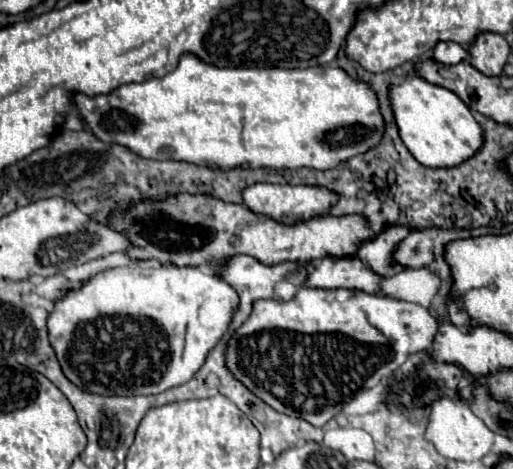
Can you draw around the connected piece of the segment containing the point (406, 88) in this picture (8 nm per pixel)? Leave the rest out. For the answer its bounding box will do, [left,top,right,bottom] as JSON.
[390,74,484,168]

